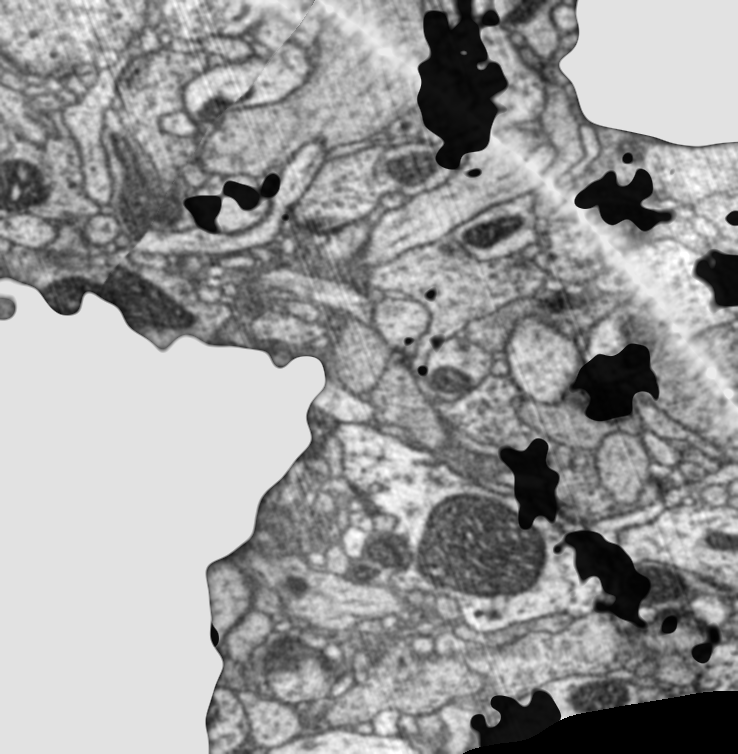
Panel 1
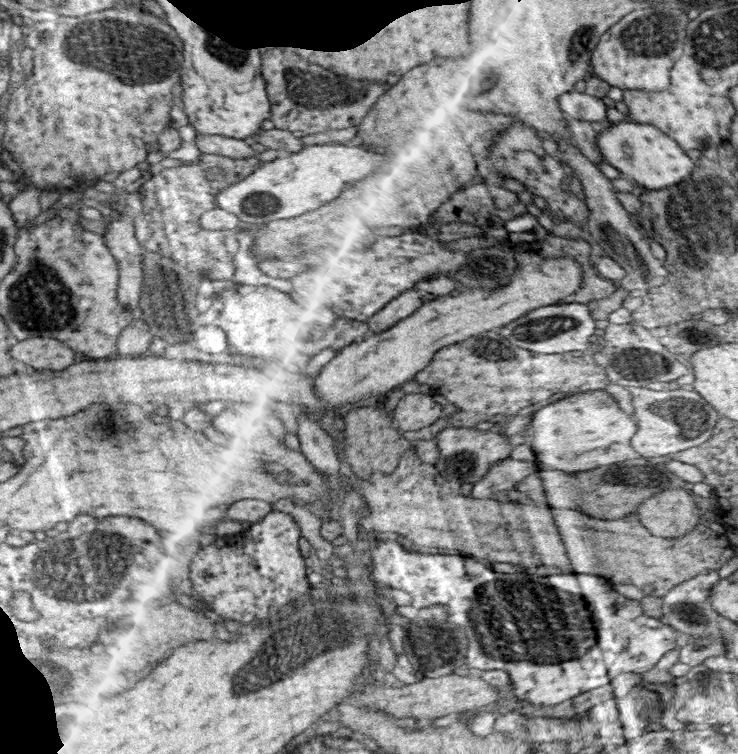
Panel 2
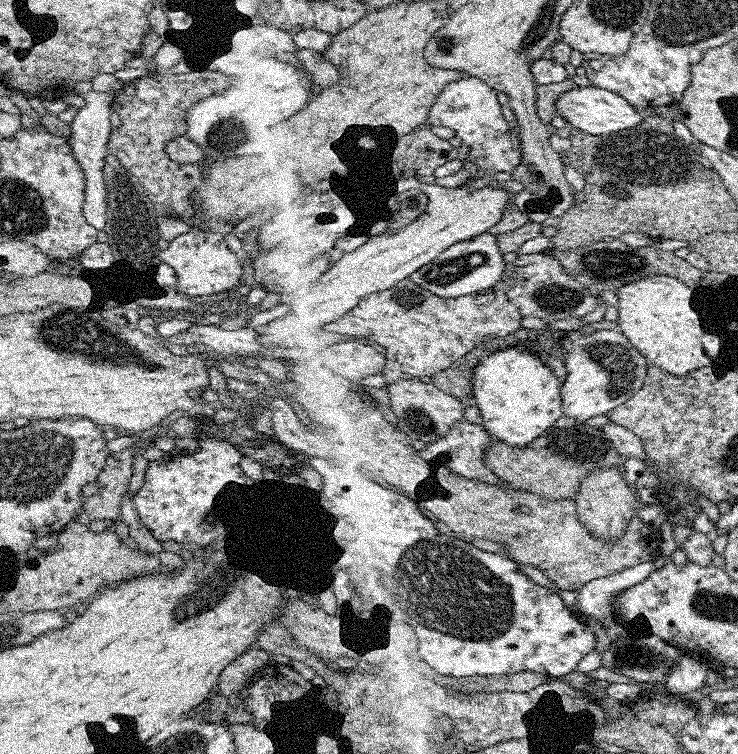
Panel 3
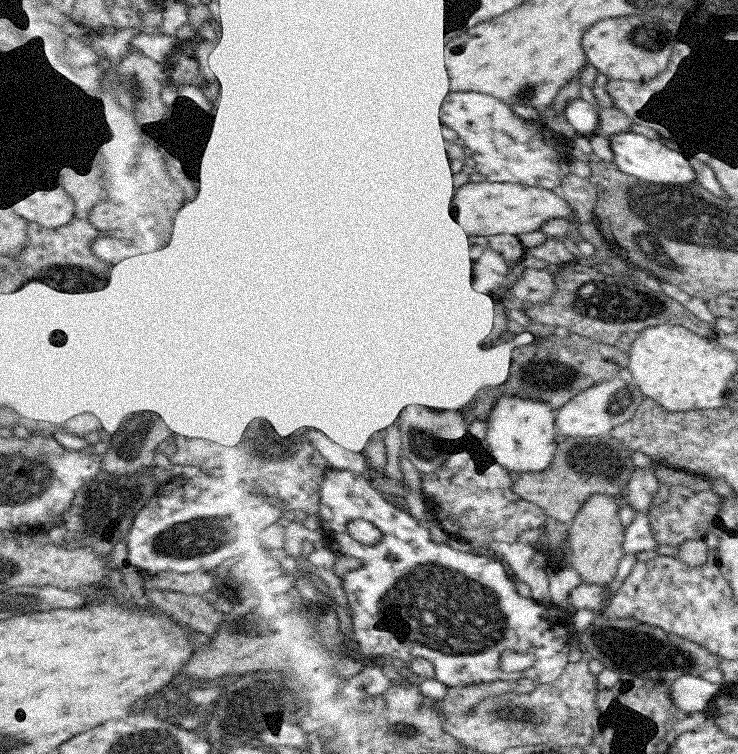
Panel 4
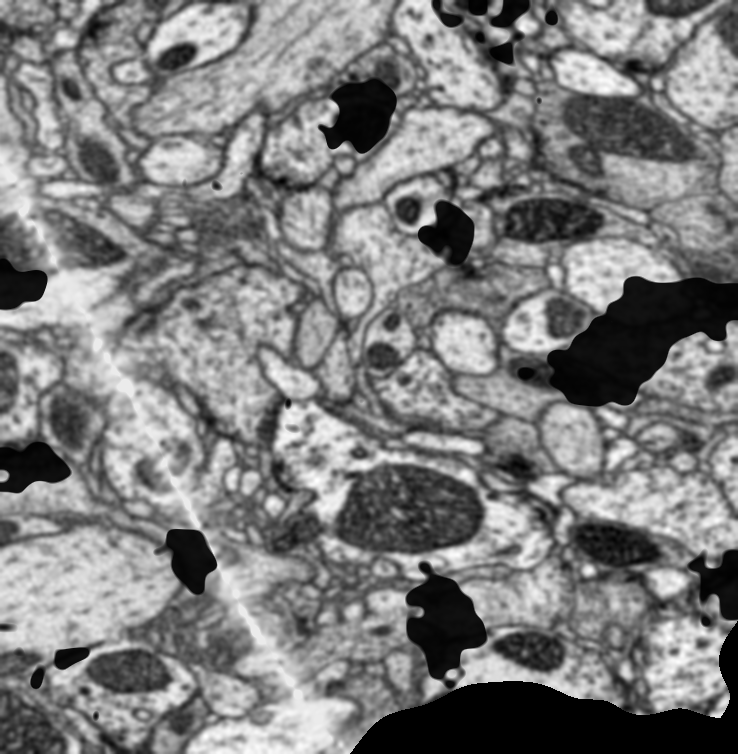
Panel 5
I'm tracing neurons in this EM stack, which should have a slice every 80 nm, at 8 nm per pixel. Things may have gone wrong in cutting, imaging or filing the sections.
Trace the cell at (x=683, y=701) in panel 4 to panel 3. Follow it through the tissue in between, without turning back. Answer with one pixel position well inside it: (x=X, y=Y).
(x=688, y=676)

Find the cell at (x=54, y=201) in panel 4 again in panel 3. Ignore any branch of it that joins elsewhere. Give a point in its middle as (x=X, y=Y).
(x=21, y=259)

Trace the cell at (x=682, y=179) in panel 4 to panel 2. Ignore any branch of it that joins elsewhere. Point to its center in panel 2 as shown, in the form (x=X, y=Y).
(x=643, y=155)

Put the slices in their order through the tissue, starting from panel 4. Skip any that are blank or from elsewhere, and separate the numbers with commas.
4, 5, 1, 3, 2

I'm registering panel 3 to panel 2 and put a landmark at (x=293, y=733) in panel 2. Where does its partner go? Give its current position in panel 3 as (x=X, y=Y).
(x=240, y=655)

